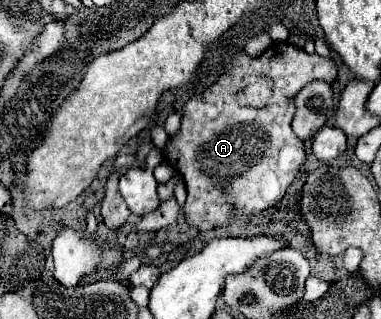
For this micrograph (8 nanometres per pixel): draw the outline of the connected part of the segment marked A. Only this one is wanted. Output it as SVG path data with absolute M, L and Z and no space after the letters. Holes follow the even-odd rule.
M272 41L260 57L238 51L216 83L186 101L180 131L168 137L168 151L164 151L164 155L166 163L176 165L184 179L188 191L184 213L192 227L210 231L228 225L234 215L254 215L284 197L288 185L306 161L304 143L290 127L296 91L312 79L334 83L336 75L338 69L332 59L324 59L316 53L310 55L288 41ZM262 71L274 79L272 105L264 109L238 105L236 93L246 87L252 73L258 75Z

